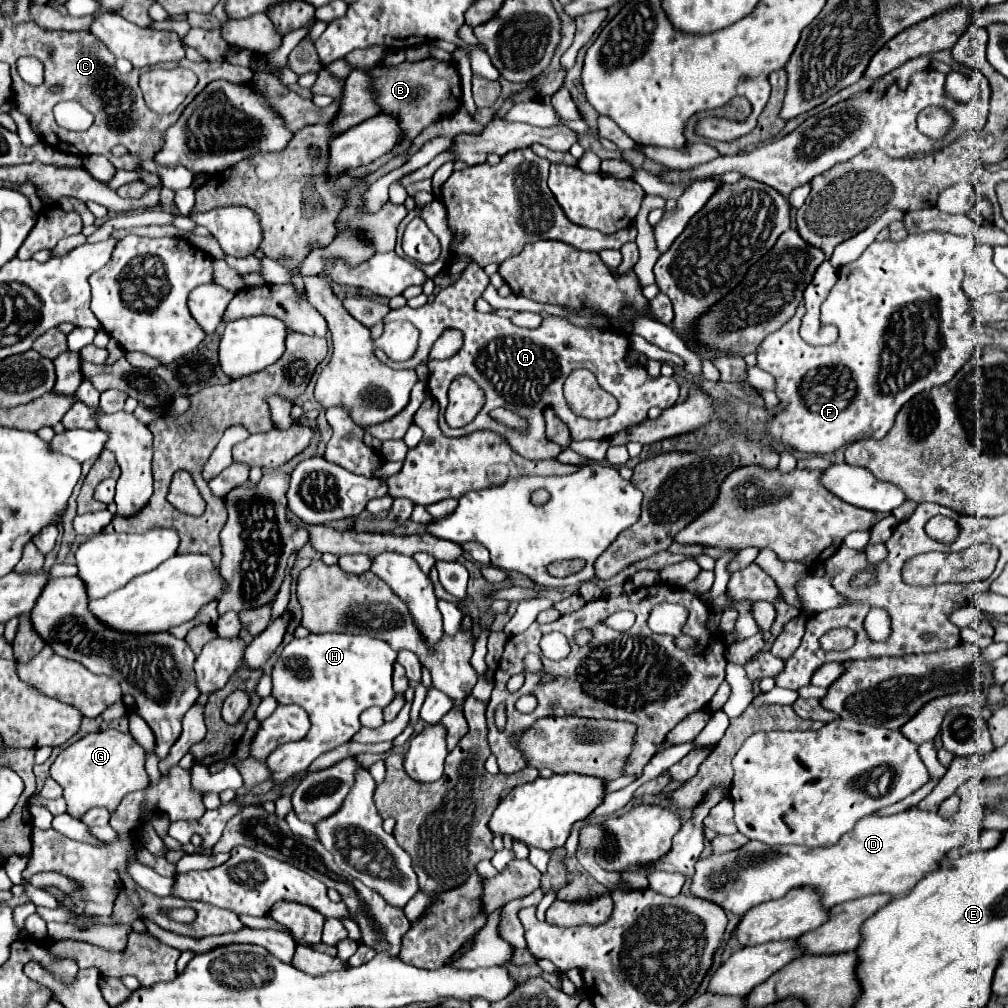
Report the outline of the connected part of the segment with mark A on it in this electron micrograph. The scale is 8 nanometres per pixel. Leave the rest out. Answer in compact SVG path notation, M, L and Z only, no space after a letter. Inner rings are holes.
M470 261L466 265L466 269L458 275L456 283L442 289L434 297L434 301L426 303L420 309L412 309L412 307L404 305L402 309L390 311L380 323L376 323L370 329L374 339L382 335L382 327L386 323L396 321L396 319L410 321L412 325L416 325L420 329L420 347L416 351L416 357L412 357L410 361L394 363L386 357L386 353L382 349L374 351L374 355L392 369L416 369L424 359L428 359L432 343L442 335L444 329L454 327L454 329L460 329L464 333L464 347L454 357L444 359L444 361L428 359L428 371L430 371L428 389L430 389L430 395L440 405L440 429L446 437L462 437L462 435L468 435L476 429L492 429L492 431L498 431L500 435L504 435L522 457L526 457L526 459L548 459L550 457L552 459L560 453L560 445L556 445L554 441L550 441L546 437L544 415L542 415L544 407L554 409L554 413L568 425L574 441L584 441L584 439L608 439L608 437L612 437L612 435L616 435L632 425L642 423L646 419L650 407L668 409L676 403L678 383L674 381L674 377L660 375L658 379L650 379L646 371L638 371L636 367L630 367L626 363L628 337L618 333L618 331L582 329L582 327L570 325L566 319L560 319L560 317L544 319L538 329L522 329L522 327L512 325L510 319L476 311L476 307L474 307L476 299L482 295L488 281L490 279L482 271L482 267L476 265L474 261ZM582 367L590 369L596 375L598 385L616 397L618 411L612 417L593 421L584 419L584 417L574 415L568 409L568 405L564 403L562 385L574 369L582 369ZM460 375L472 377L478 383L478 387L484 391L486 401L484 401L484 407L480 409L480 413L476 415L474 421L470 421L464 427L454 429L446 423L444 411L448 407L450 383ZM496 407L506 407L506 409L518 413L522 419L526 419L528 421L526 431L518 433L516 429L510 429L504 423L496 423L496 421L486 419L488 413Z

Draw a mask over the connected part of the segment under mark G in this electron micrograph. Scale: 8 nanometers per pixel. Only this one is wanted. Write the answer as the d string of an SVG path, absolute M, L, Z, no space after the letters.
M116 729L88 733L80 741L68 745L52 763L50 777L64 789L66 813L80 819L90 807L108 807L110 813L116 811L120 801L132 793L148 787L148 775L144 769L146 751L134 741L134 737Z

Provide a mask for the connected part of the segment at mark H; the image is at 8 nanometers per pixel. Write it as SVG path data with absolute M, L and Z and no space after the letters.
M310 633L304 639L292 639L272 669L272 697L278 705L300 705L309 715L311 727L299 741L284 743L266 759L272 785L294 777L326 751L348 743L360 731L360 713L372 705L386 707L394 699L392 665L396 651L390 643L370 635Z

